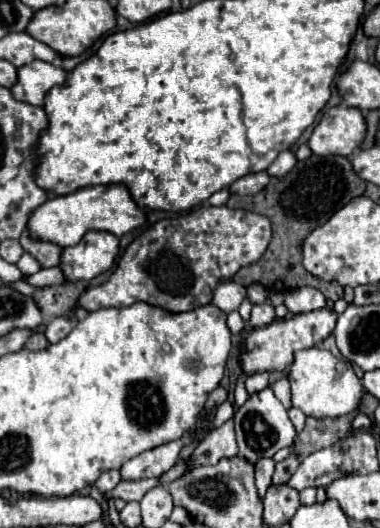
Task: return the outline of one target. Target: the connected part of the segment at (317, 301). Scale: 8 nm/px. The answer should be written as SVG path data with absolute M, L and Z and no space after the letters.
M298 288L298 290L290 290L284 294L284 306L292 314L302 314L302 312L312 312L312 310L324 308L326 298L316 288Z

